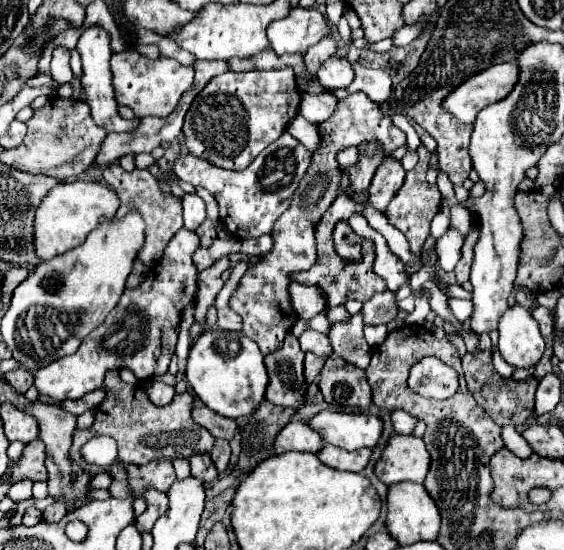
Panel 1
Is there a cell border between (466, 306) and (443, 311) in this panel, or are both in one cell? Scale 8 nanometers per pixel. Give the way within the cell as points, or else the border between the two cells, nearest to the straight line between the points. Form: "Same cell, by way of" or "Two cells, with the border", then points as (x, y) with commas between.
Two cells, with the border (449, 297), (448, 308), (450, 308), (452, 314), (454, 314), (454, 316), (456, 316), (458, 320), (466, 324)

